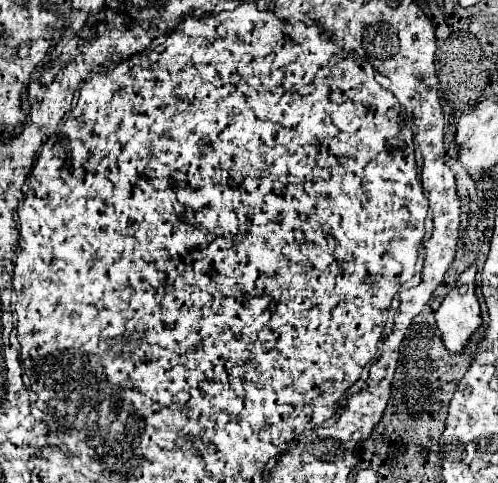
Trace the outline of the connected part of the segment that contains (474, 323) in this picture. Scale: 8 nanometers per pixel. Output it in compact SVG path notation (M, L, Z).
M470 266L464 274L460 274L458 284L450 290L436 312L442 342L452 354L462 354L470 338L482 326L480 304L474 294L474 276L476 266Z

